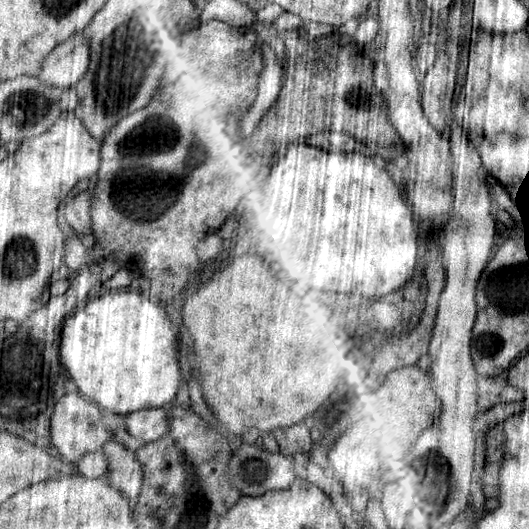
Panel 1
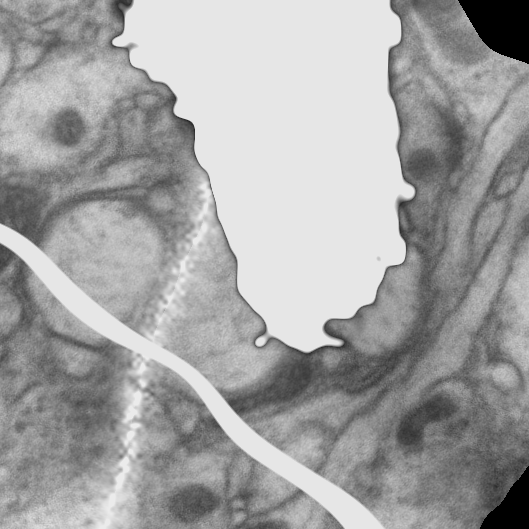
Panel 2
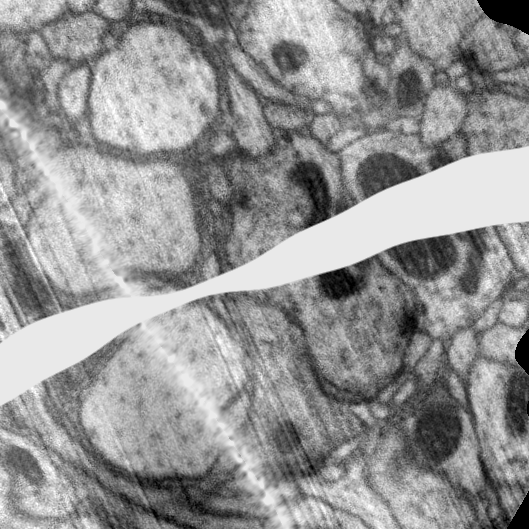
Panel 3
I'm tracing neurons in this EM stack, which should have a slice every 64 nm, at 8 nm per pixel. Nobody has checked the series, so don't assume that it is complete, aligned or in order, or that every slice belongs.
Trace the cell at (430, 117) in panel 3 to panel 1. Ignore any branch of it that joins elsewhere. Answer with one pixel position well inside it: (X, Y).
(68, 63)

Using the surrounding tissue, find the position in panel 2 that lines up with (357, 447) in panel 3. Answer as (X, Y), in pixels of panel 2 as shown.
(439, 86)

